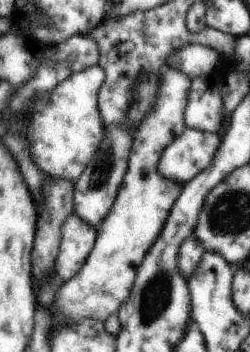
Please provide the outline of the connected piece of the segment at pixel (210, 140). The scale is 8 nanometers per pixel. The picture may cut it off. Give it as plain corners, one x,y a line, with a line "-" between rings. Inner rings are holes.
186,127
170,146
164,149
157,165
164,178
189,183
206,170
214,160
222,135

